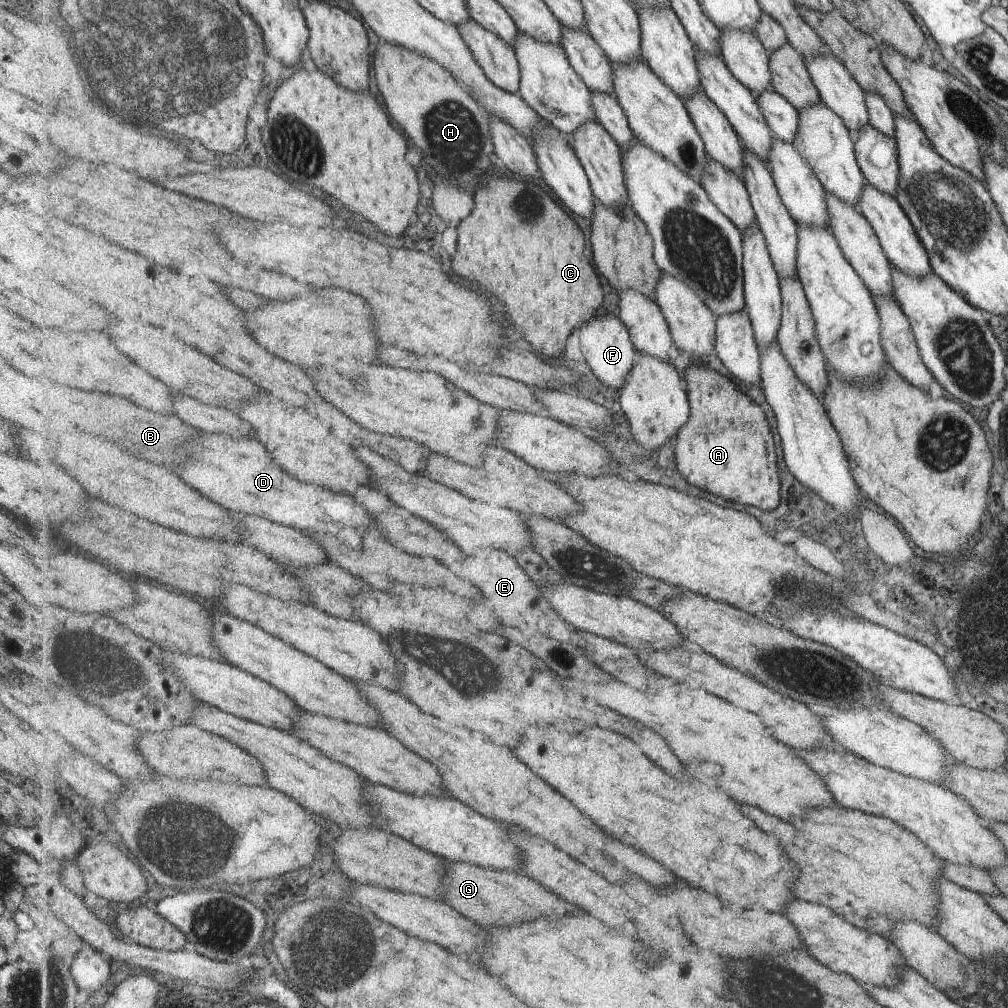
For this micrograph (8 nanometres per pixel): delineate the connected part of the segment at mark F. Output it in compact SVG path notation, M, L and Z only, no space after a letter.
M600 311L580 327L580 350L584 360L603 384L622 389L637 362L637 349L631 338L630 329L619 316Z

